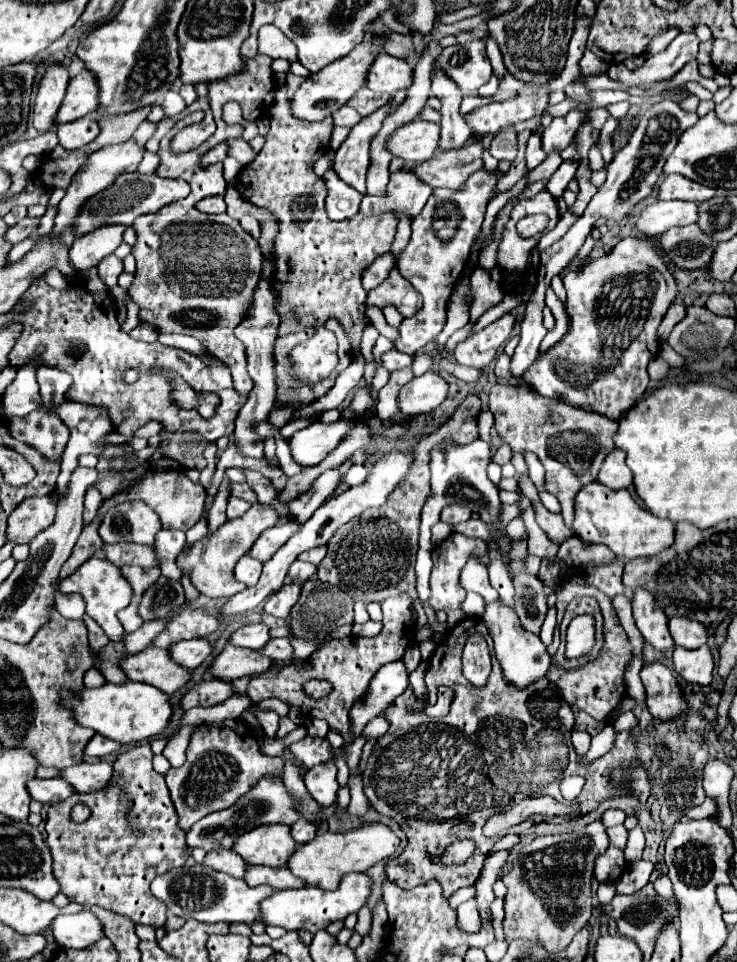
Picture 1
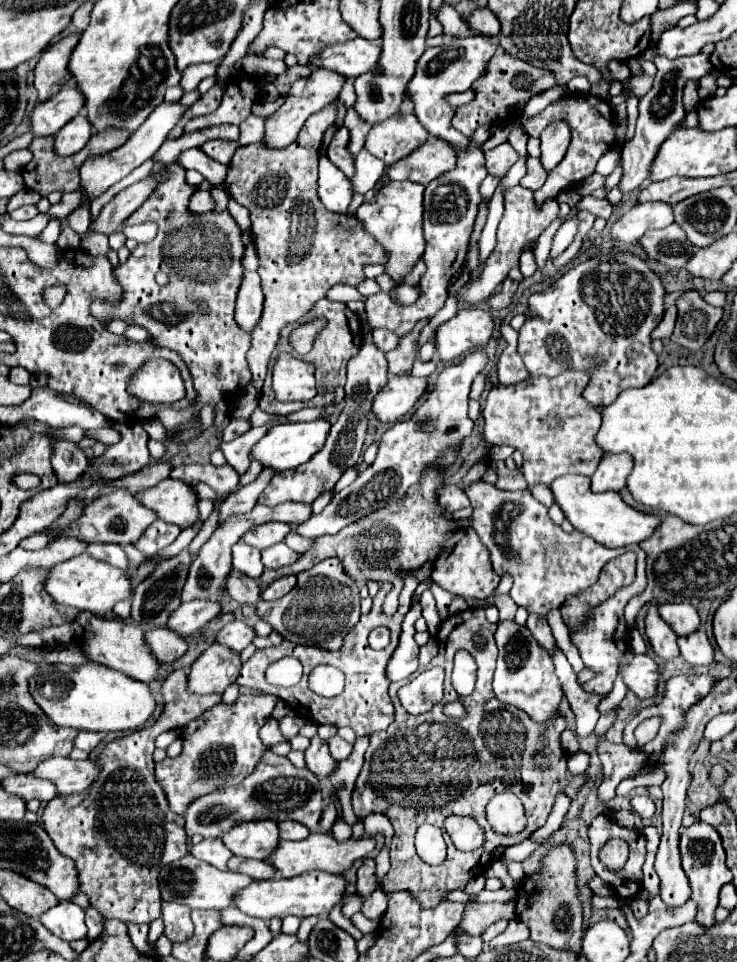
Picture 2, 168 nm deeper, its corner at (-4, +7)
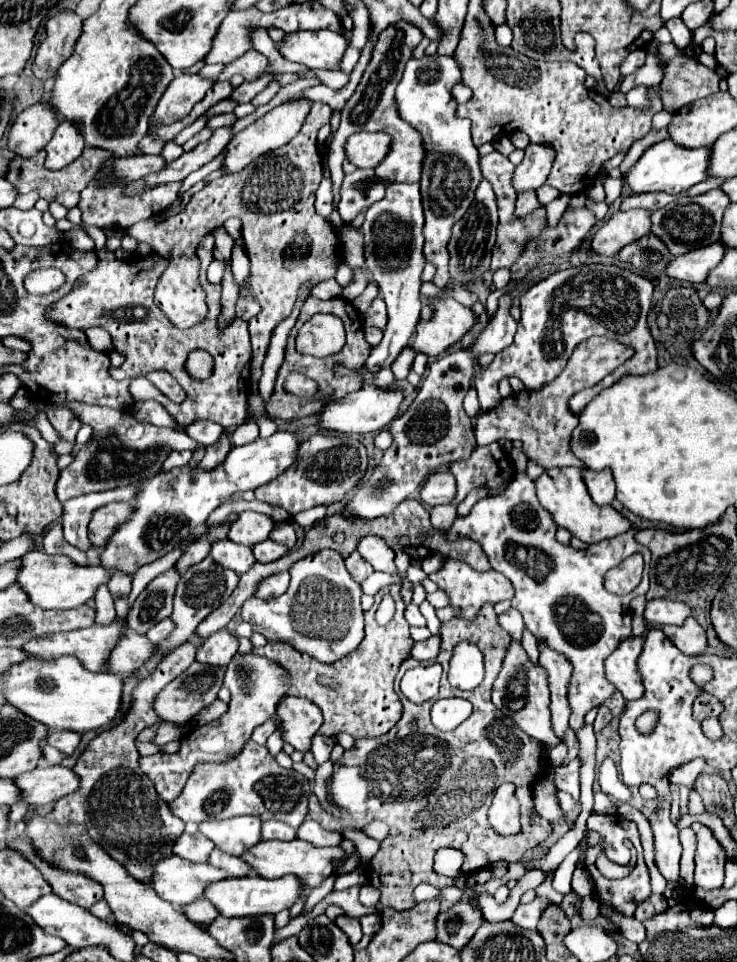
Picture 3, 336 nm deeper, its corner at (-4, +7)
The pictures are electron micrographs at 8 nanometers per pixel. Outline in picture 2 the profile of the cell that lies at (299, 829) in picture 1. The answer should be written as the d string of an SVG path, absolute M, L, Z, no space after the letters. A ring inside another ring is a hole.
M279 821L279 831L283 839L291 841L299 841L311 833L305 825L299 825L299 821Z

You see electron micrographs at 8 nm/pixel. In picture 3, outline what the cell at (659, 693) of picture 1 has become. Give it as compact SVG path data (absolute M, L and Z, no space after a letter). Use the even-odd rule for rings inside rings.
M629 637L619 643L619 649L605 661L605 677L625 699L639 699L643 695L641 677L637 671L637 657L643 649L641 637Z

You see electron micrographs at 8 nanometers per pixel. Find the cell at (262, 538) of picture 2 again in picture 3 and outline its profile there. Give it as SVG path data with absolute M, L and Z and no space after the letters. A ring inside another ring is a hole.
M243 511L237 515L235 521L231 521L229 525L229 533L227 537L235 543L253 547L261 541L265 541L273 529L273 519L263 515L263 513L255 513L255 511Z

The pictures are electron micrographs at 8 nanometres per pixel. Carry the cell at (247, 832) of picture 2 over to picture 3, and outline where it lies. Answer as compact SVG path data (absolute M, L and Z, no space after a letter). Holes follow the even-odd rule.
M243 815L227 821L203 821L199 823L199 831L209 837L217 845L217 849L231 855L241 855L251 845L259 843L261 819Z

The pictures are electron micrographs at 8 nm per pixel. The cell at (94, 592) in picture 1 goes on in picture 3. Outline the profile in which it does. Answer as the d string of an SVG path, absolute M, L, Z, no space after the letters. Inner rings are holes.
M43 536L36 539L36 548L21 557L21 567L17 571L17 585L27 593L29 601L41 609L73 609L95 597L95 589L109 581L109 571L101 565L79 567L65 555L47 555L42 549Z

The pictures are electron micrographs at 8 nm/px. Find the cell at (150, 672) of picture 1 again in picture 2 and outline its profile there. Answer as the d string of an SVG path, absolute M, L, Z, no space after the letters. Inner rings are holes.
M87 611L79 613L77 623L85 631L93 633L83 645L83 653L91 661L97 661L97 663L101 663L105 667L121 671L121 673L125 673L125 675L129 675L129 677L133 677L137 681L143 681L143 683L151 683L157 677L161 661L155 659L151 649L147 649L145 633L141 631L141 627L131 625L131 623L121 623L121 621L105 621L105 619L99 619L95 613L87 613Z

